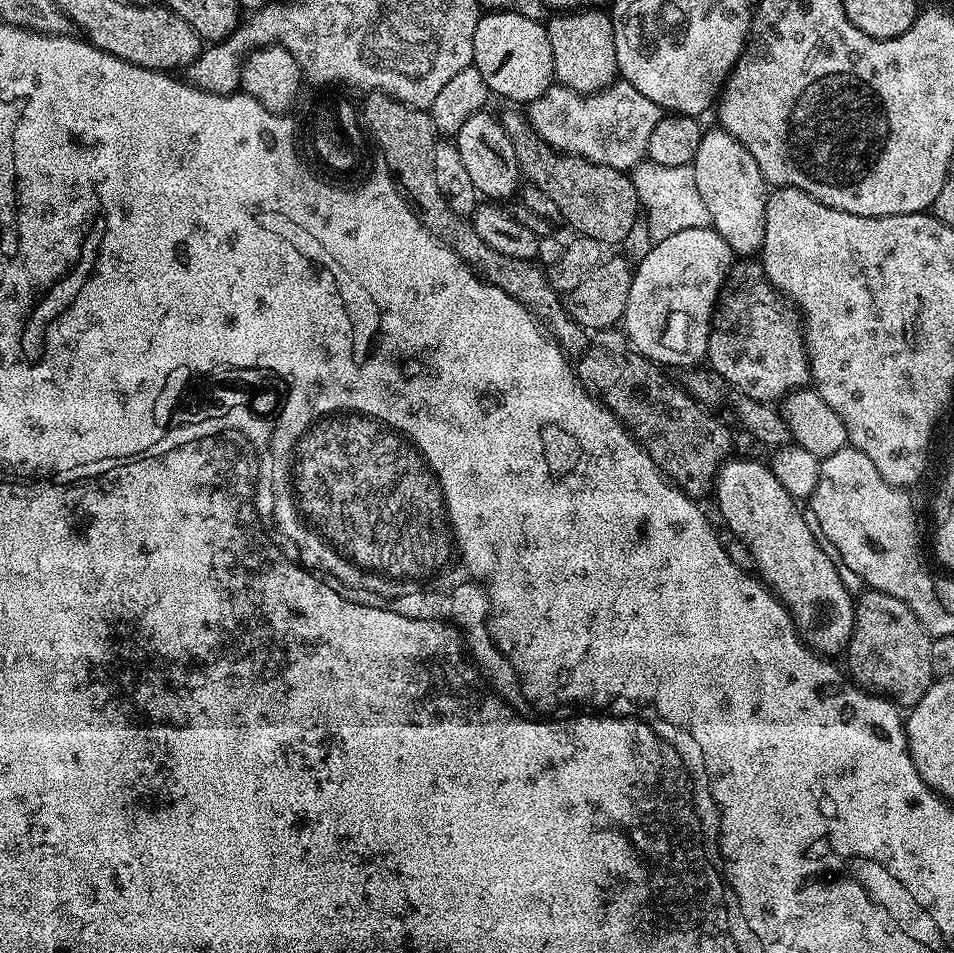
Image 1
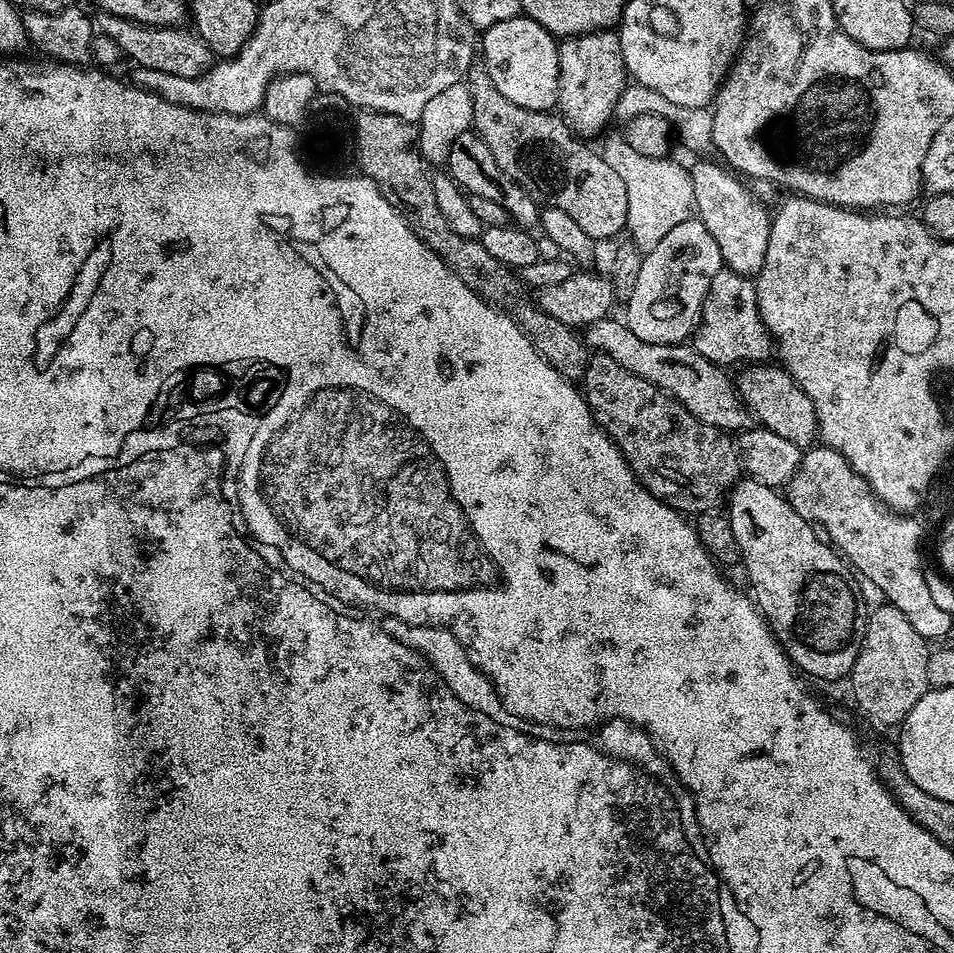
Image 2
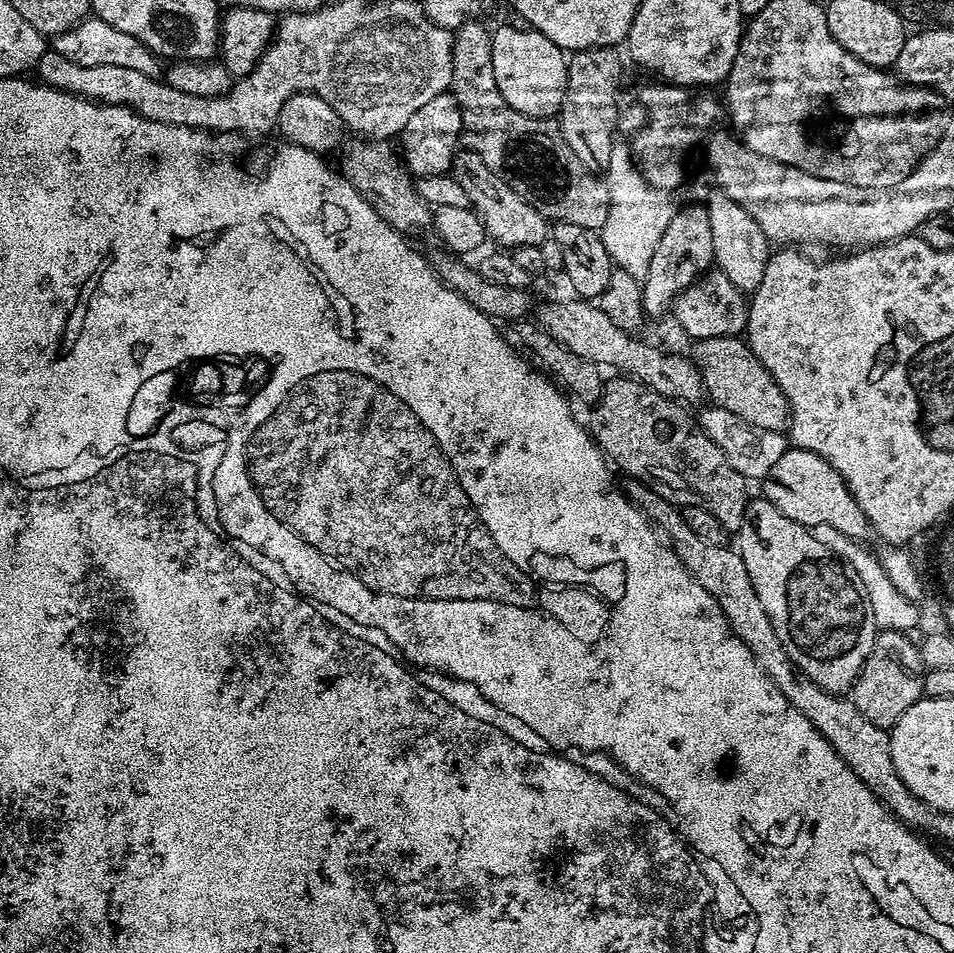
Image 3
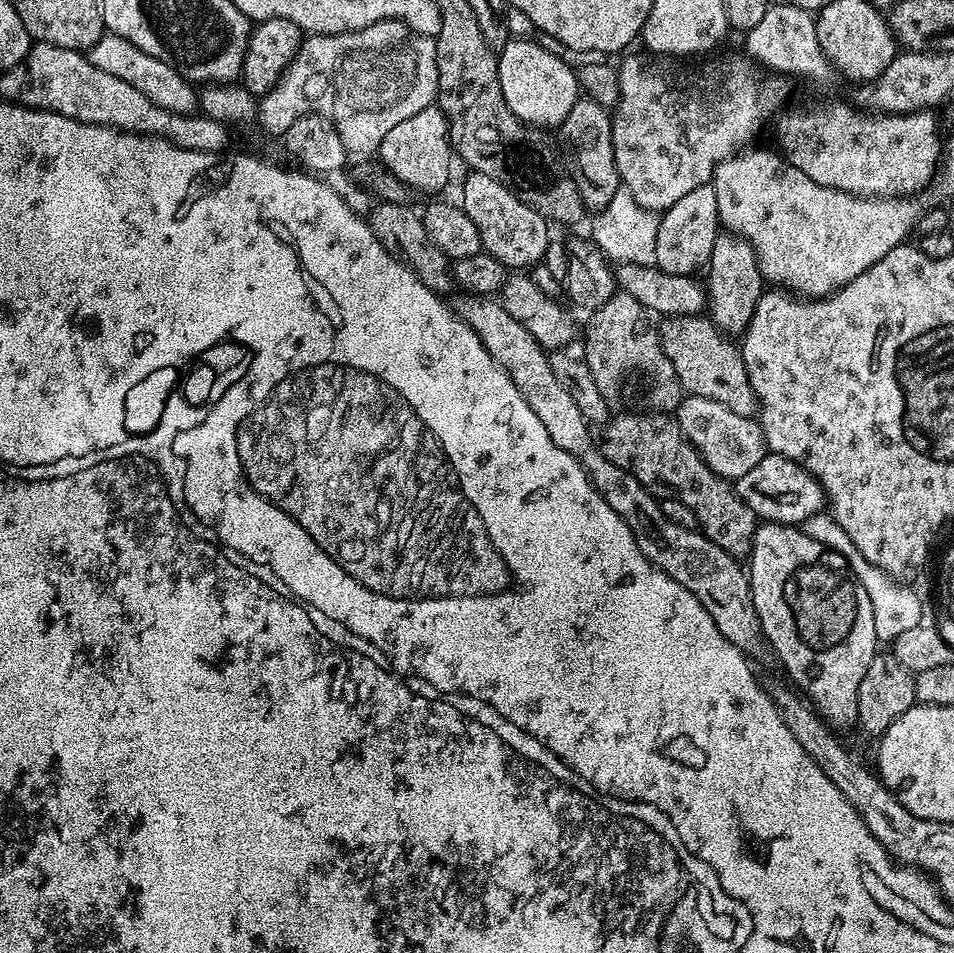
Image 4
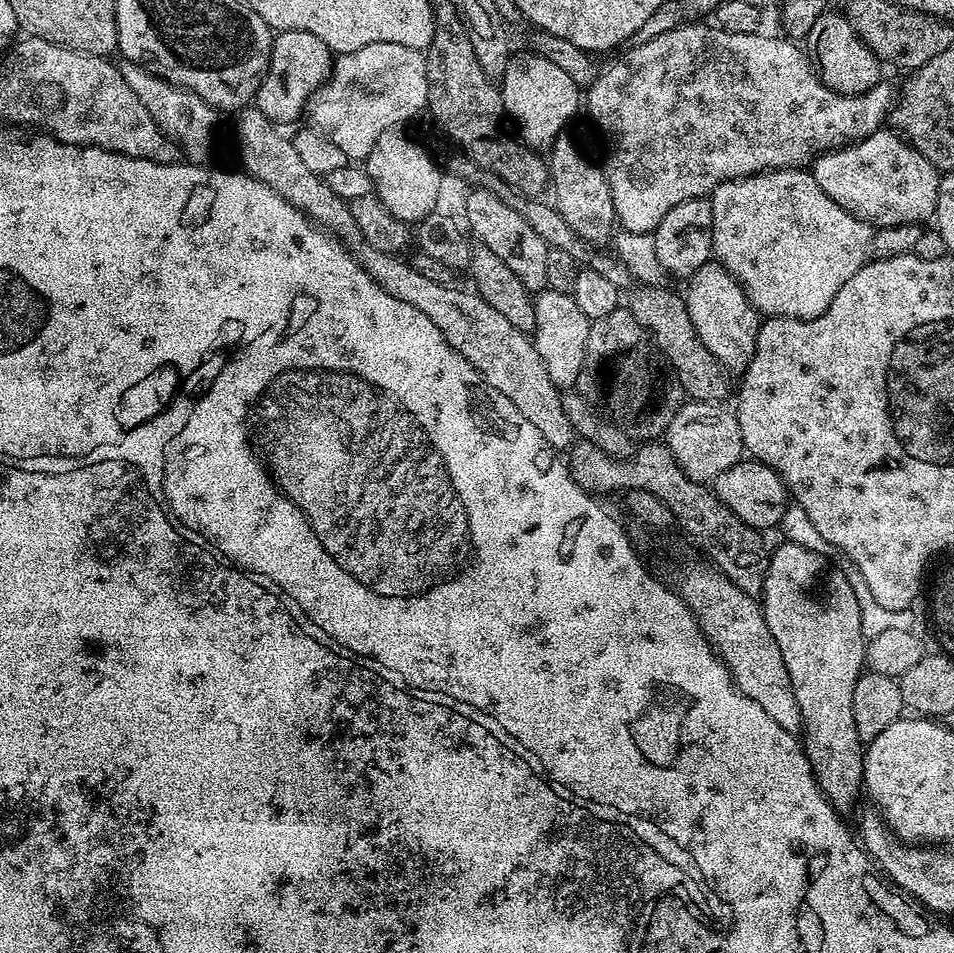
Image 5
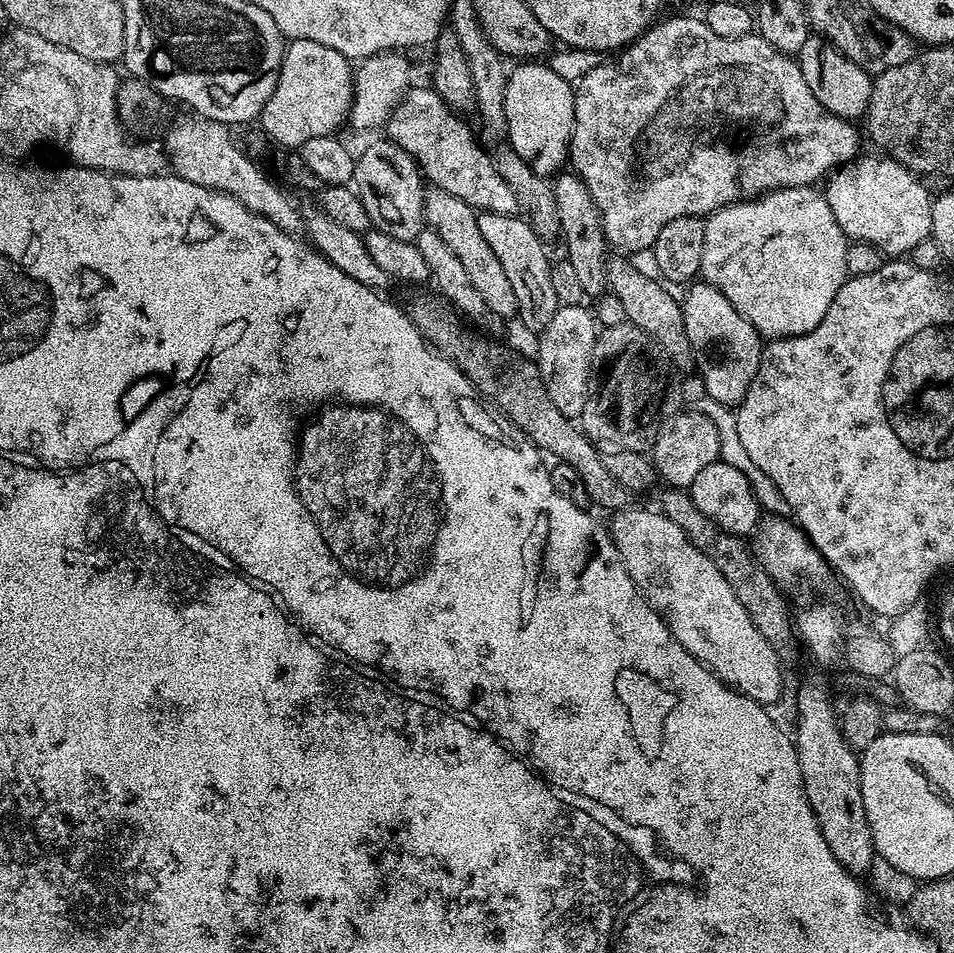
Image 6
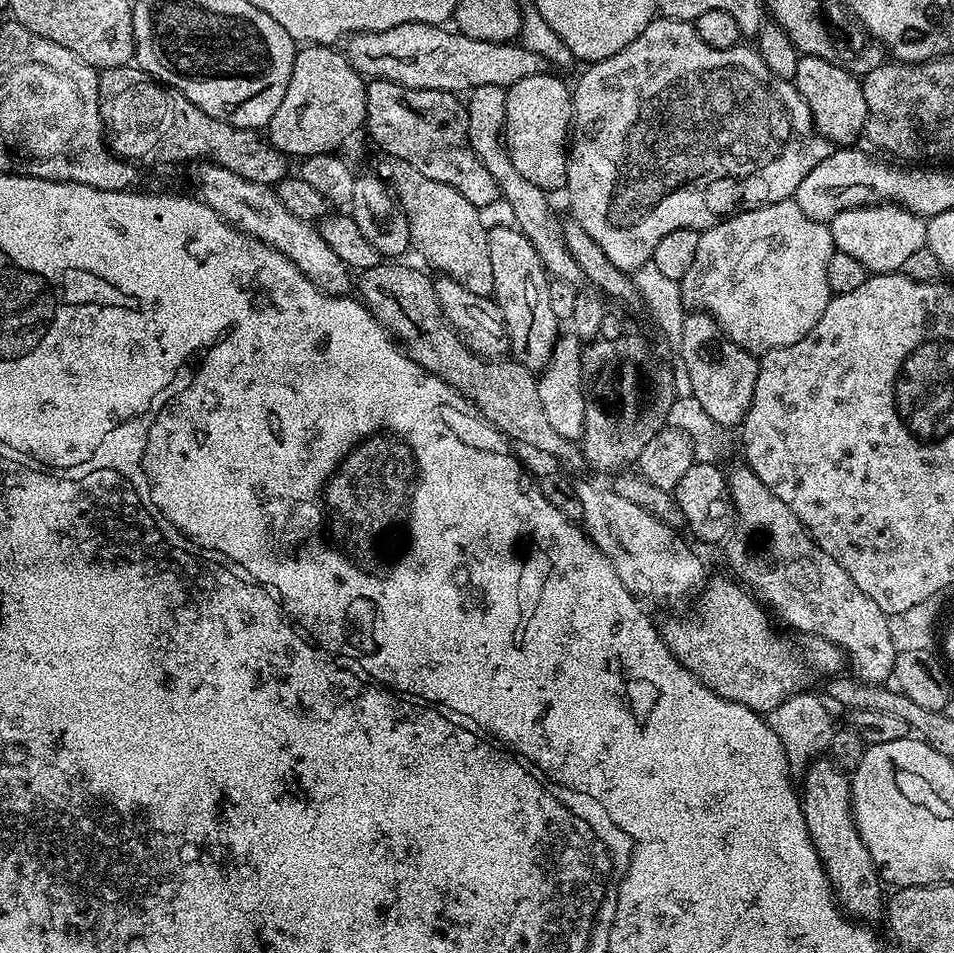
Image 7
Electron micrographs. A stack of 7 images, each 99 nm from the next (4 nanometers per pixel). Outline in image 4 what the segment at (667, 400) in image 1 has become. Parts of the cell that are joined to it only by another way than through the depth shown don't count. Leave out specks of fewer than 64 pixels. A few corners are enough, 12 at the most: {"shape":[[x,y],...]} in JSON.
{"shape":[[675,415],[607,421],[602,454],[699,531],[747,557],[758,517],[706,464]]}

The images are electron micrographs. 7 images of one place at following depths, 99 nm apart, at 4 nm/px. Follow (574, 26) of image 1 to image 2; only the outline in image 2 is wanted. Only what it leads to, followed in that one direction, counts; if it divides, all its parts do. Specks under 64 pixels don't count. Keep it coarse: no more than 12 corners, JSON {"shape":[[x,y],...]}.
{"shape":[[616,30],[558,44],[558,112],[581,138],[613,123],[630,77]]}

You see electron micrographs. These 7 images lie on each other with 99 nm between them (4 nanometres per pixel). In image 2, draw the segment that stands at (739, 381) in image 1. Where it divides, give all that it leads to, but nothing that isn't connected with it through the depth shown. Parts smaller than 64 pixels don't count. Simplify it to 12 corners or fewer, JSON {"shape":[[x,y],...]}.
{"shape":[[722,267],[690,337],[710,362],[763,364],[753,277]]}

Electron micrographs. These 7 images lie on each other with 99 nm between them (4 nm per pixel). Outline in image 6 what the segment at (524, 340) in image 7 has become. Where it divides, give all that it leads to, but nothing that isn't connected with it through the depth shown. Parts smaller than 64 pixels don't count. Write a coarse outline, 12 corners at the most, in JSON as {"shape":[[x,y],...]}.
{"shape":[[477,215],[502,262],[518,320],[539,330],[556,313],[545,241],[527,219]]}

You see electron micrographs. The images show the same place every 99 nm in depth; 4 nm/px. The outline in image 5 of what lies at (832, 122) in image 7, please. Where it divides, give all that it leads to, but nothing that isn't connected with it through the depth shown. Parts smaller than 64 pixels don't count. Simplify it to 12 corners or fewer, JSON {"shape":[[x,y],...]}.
{"shape":[[839,11],[810,26],[806,52],[831,92],[860,96],[882,62]]}

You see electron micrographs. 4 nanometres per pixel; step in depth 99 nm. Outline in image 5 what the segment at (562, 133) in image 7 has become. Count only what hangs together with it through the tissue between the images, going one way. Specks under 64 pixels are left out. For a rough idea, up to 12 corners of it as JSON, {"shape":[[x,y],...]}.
{"shape":[[534,50],[502,77],[505,113],[537,150],[582,108],[574,78]]}

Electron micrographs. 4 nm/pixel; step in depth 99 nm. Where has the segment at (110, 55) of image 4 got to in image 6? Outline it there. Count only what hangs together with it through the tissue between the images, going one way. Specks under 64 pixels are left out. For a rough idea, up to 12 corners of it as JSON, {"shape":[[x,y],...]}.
{"shape":[[184,114],[162,147],[175,175],[227,192],[293,234],[302,212],[232,141]]}

